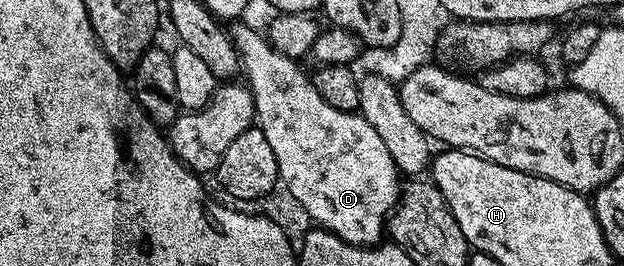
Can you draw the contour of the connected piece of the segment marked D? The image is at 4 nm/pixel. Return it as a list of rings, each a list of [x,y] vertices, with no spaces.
[[[232,23],[229,35],[241,61],[242,75],[247,75],[245,83],[255,99],[257,126],[273,149],[273,158],[277,158],[282,187],[287,187],[288,194],[315,219],[318,227],[337,234],[347,244],[374,246],[380,243],[385,236],[387,218],[399,203],[401,191],[401,173],[393,158],[389,158],[385,142],[381,142],[377,130],[373,130],[363,116],[329,106],[311,85],[308,73],[303,73],[294,59],[272,47],[260,29],[258,32],[243,23]]]

